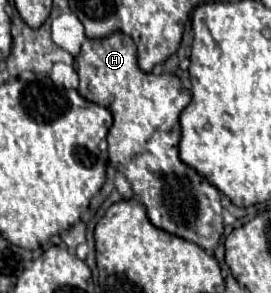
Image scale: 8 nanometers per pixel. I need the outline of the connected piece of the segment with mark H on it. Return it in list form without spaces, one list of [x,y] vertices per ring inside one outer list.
[[[115,33],[105,39],[87,39],[81,55],[77,57],[77,73],[79,73],[79,93],[97,103],[103,105],[111,111],[113,115],[113,125],[107,133],[109,141],[109,163],[127,177],[131,183],[135,197],[147,207],[147,217],[149,221],[175,235],[181,239],[187,239],[205,251],[213,251],[223,235],[223,205],[221,205],[221,193],[217,187],[213,187],[203,175],[199,175],[193,167],[185,165],[179,159],[179,139],[181,139],[181,129],[179,129],[179,115],[181,111],[189,105],[191,101],[191,91],[185,89],[179,81],[179,77],[171,73],[143,73],[137,67],[137,57],[135,57],[135,45],[131,37],[123,33]]]

